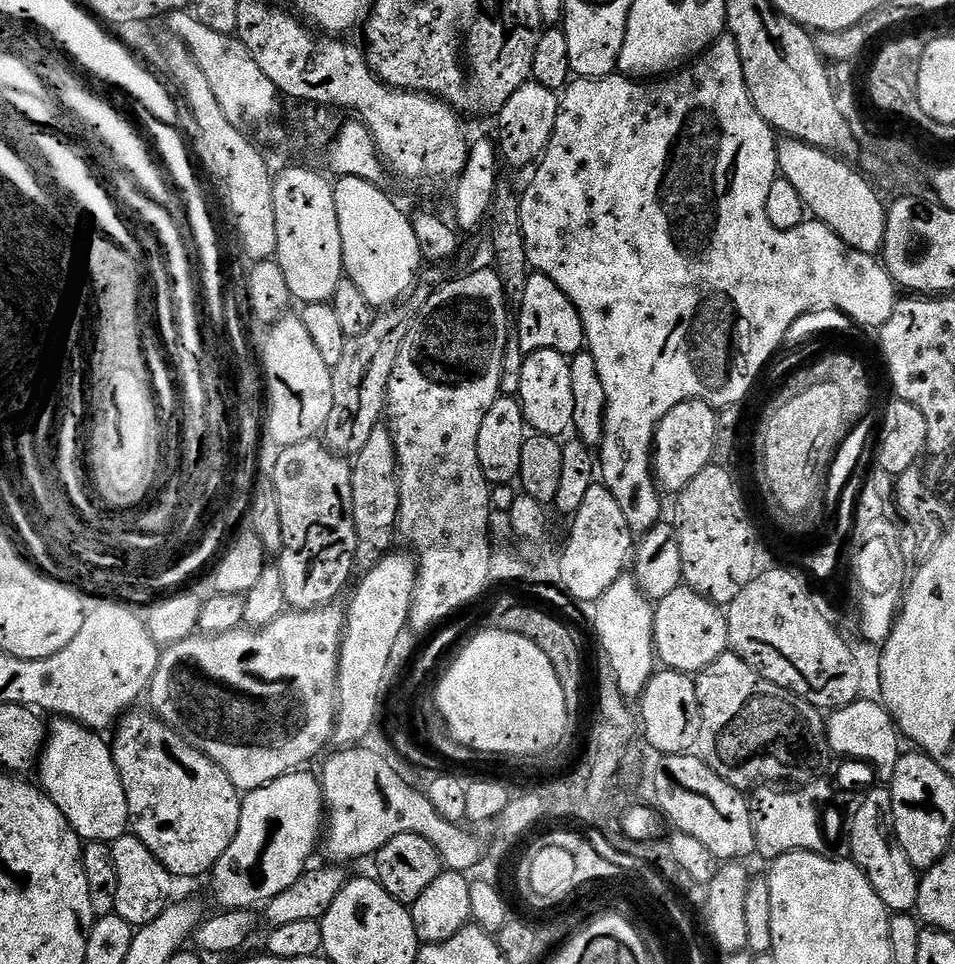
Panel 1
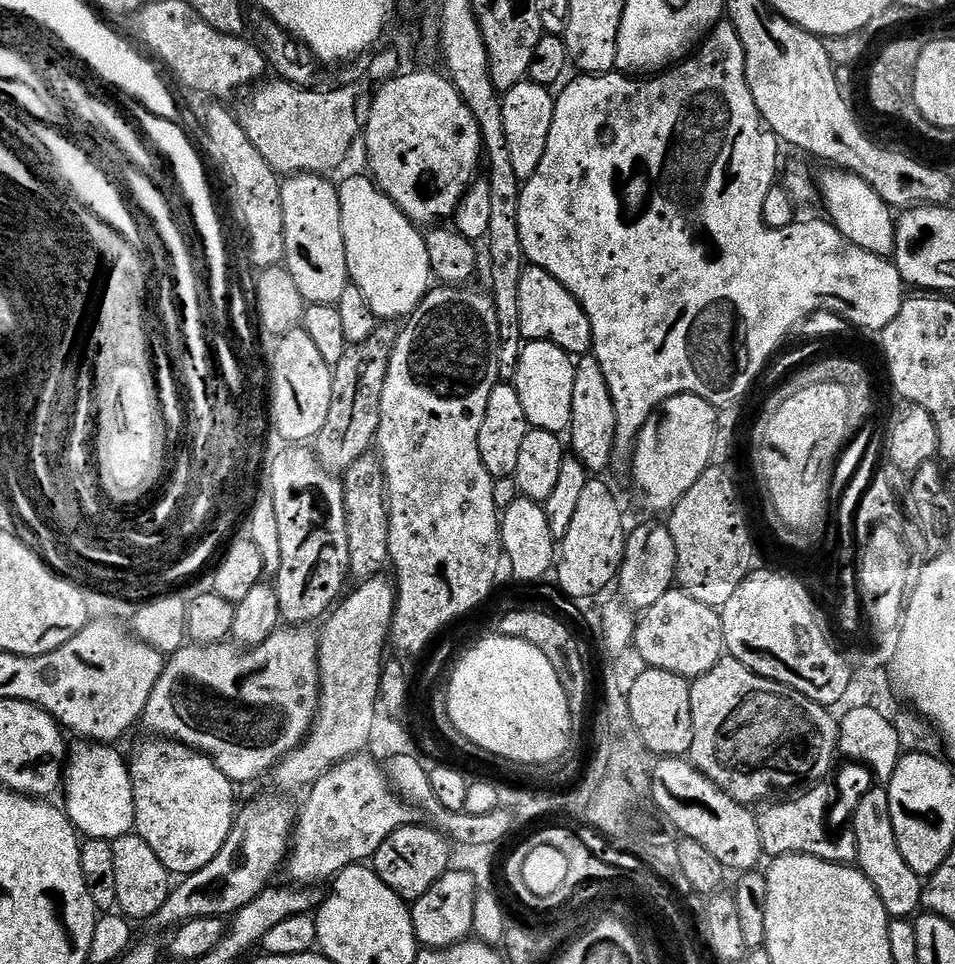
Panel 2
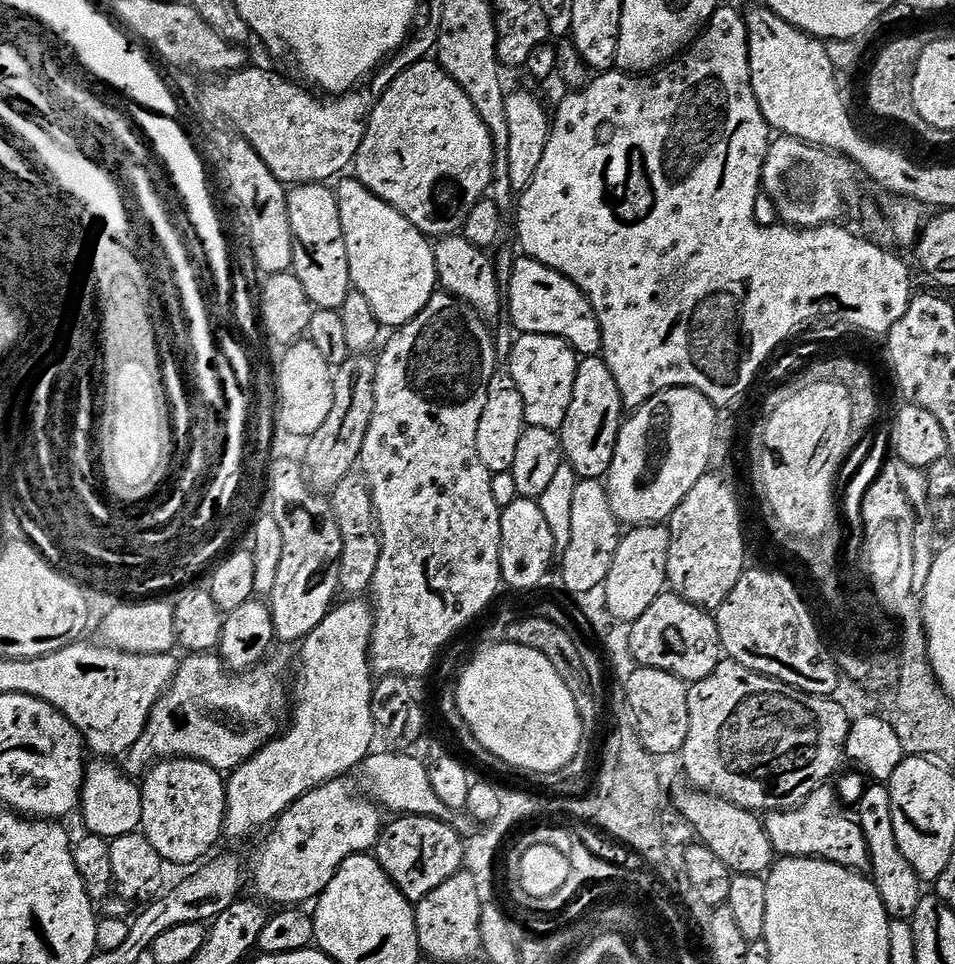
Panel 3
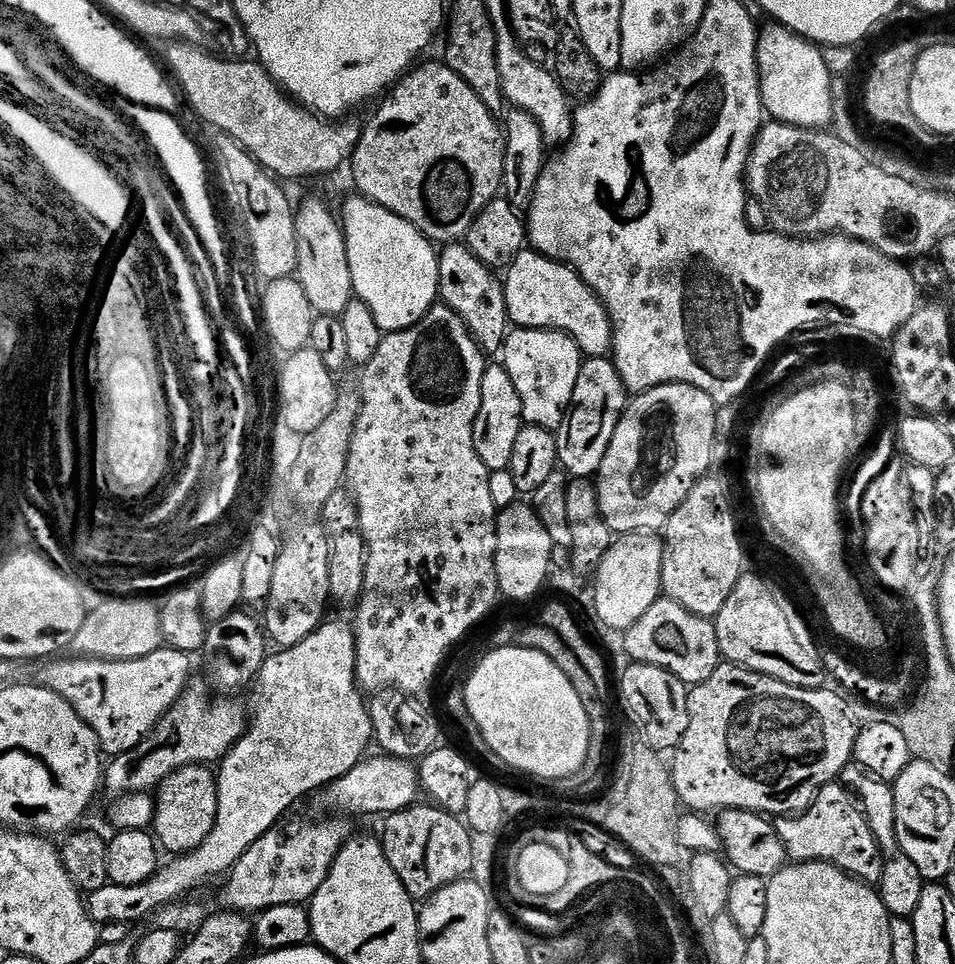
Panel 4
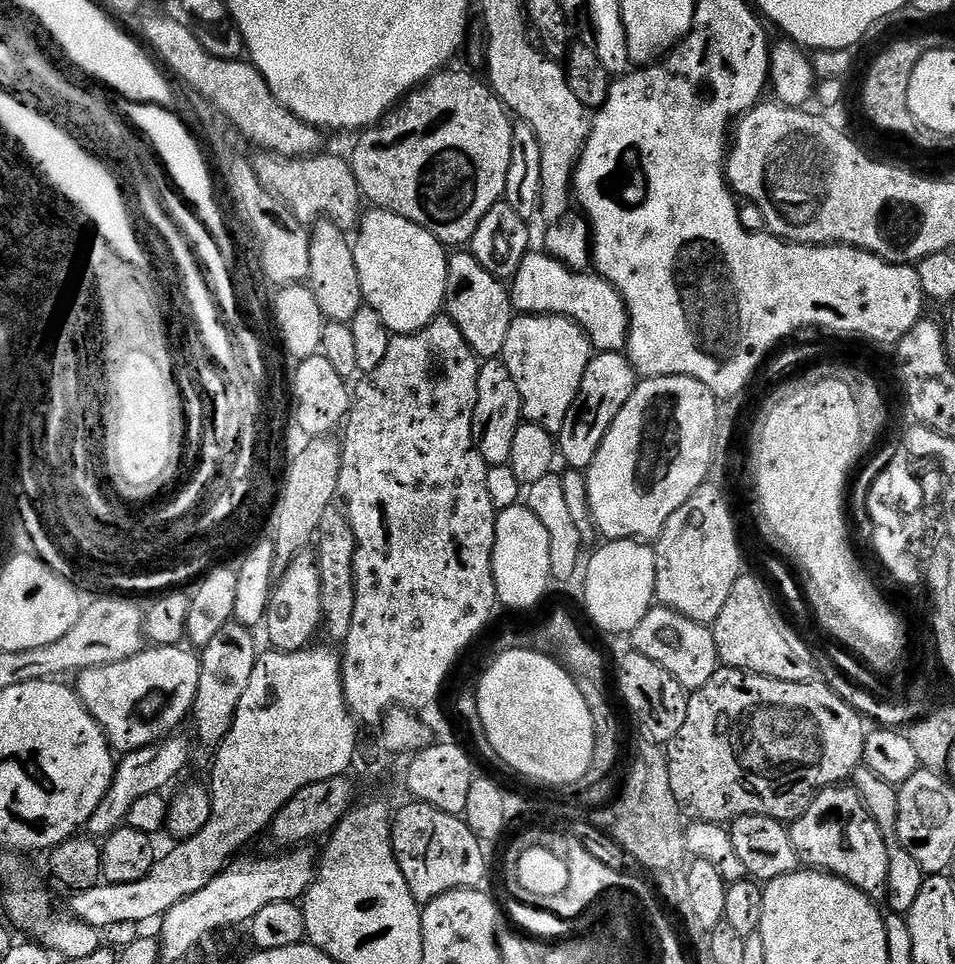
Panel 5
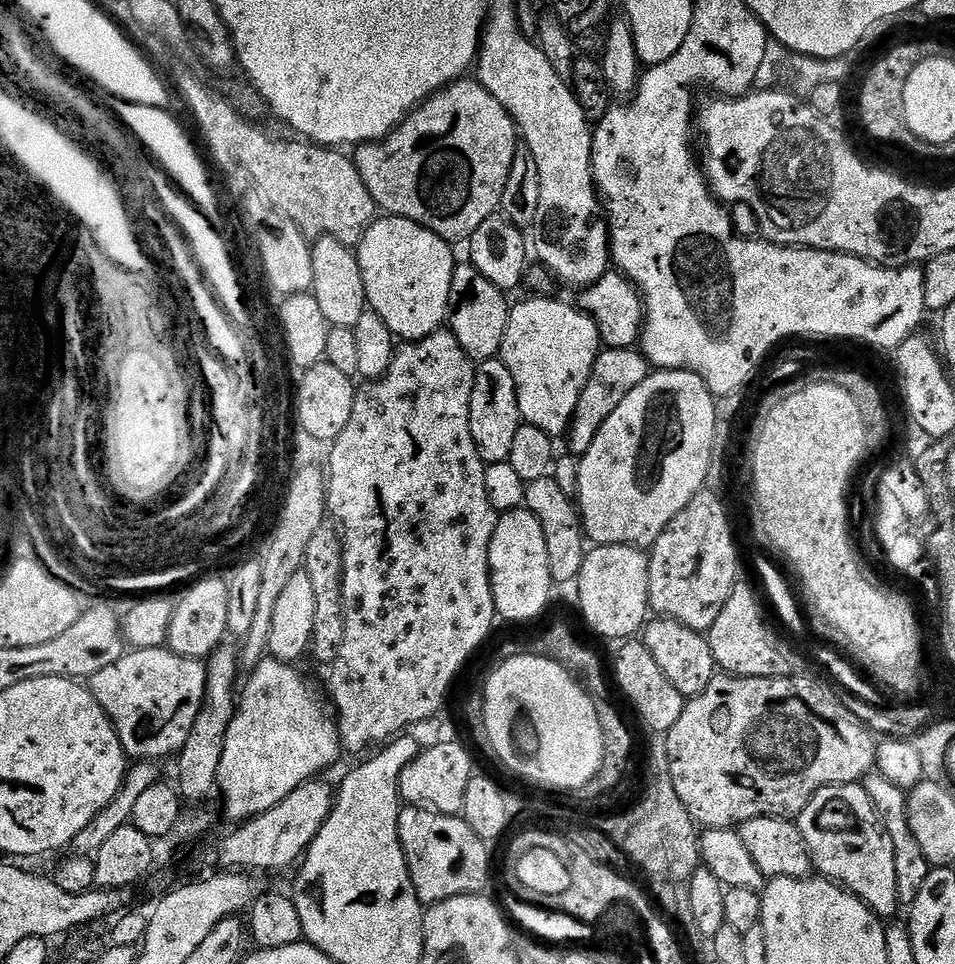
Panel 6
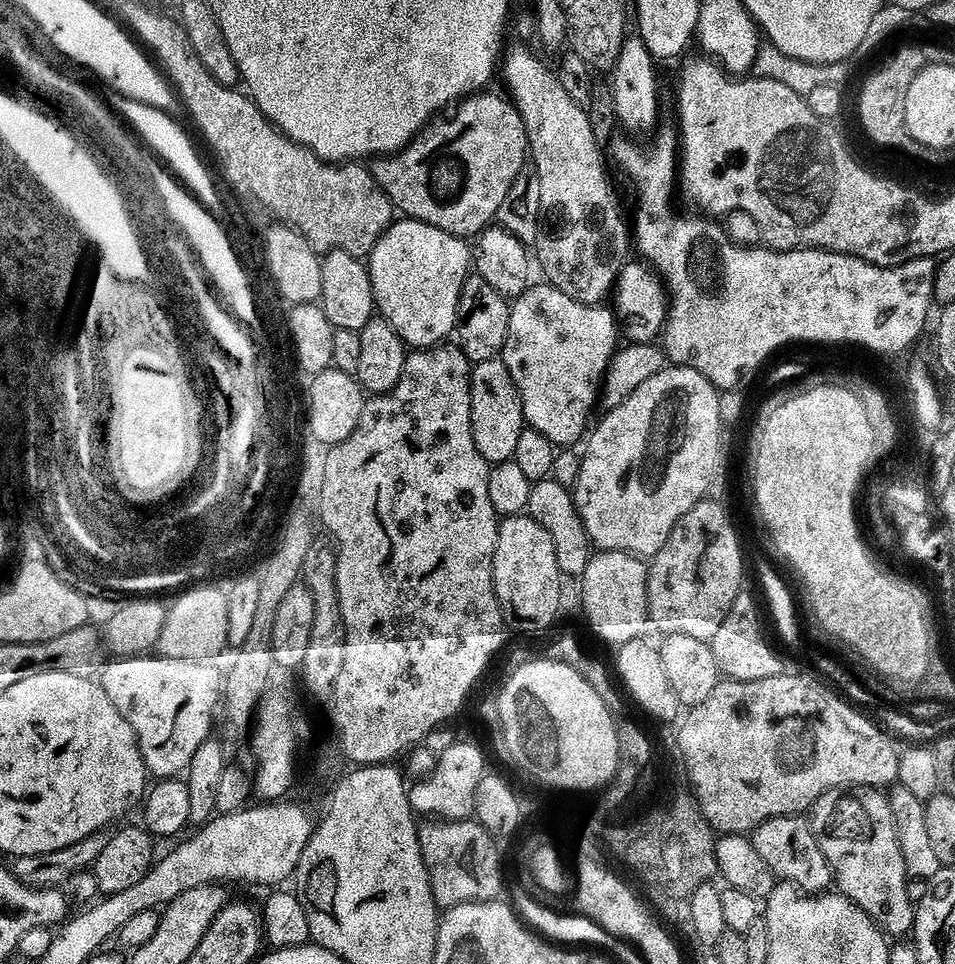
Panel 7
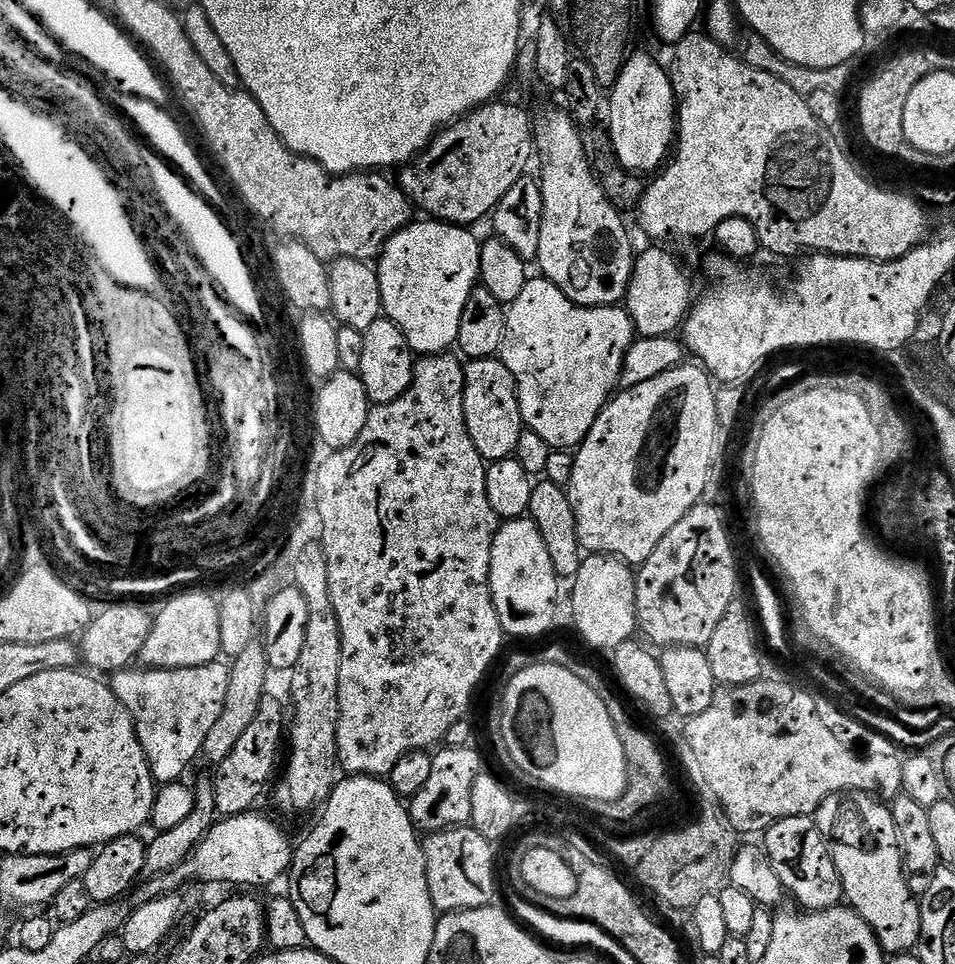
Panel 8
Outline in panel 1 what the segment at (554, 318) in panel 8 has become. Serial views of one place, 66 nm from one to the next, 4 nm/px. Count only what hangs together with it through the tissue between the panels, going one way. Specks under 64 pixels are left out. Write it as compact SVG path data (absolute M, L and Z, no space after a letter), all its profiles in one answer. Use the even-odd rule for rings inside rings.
M538 350L537 352L527 353L522 366L522 380L518 399L520 408L524 412L525 425L533 433L541 436L563 437L565 435L563 432L572 428L572 419L574 418L574 389L570 383L569 357L554 350Z

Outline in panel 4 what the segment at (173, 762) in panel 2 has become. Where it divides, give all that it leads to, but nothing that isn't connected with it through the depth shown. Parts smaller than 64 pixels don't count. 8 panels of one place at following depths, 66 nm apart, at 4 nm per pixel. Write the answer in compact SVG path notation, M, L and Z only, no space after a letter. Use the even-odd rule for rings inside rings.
M192 764L189 768L180 768L170 774L155 789L154 799L156 813L152 819L151 831L161 849L168 854L192 852L202 842L206 842L206 834L214 830L214 822L218 814L218 790L213 769L208 766Z

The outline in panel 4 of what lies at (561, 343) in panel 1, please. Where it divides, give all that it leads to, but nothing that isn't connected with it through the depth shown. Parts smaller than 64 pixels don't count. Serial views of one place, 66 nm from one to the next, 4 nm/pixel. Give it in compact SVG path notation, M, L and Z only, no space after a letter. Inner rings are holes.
M535 250L520 252L508 265L502 276L504 293L506 294L506 310L508 319L518 328L548 328L551 332L564 332L580 347L585 357L607 357L612 350L612 319L608 317L606 306L586 286L586 282L567 263L552 260Z

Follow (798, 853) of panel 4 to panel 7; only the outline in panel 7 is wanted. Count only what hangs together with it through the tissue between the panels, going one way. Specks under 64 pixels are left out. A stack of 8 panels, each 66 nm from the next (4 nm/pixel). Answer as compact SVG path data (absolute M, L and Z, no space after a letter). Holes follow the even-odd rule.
M835 788L812 808L810 813L814 838L826 854L826 862L832 867L832 879L839 895L857 904L888 938L908 938L916 926L916 904L908 893L910 877L902 858L902 846L898 842L898 830L894 826L894 814L890 814L887 795L874 788Z

